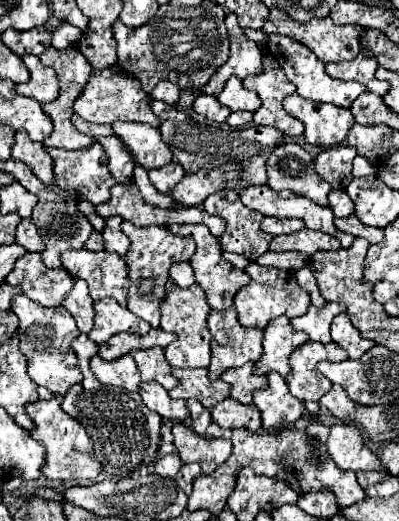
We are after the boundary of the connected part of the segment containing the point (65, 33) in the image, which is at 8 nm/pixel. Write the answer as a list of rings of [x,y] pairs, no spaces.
[[[63,23],[53,31],[53,47],[55,49],[69,49],[81,39],[81,31],[69,23]]]

